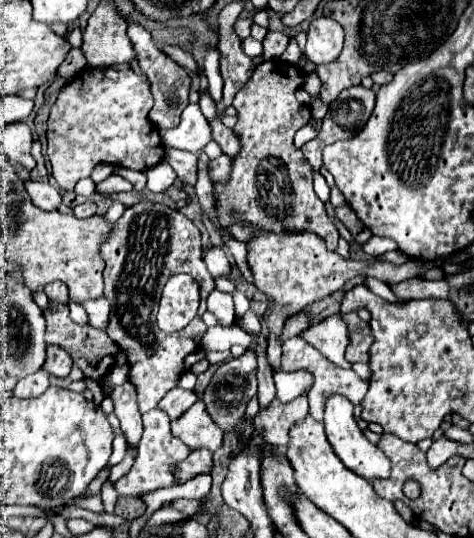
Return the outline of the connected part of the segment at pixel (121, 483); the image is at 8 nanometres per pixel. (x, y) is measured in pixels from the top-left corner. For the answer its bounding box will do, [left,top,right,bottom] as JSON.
[113,409,191,497]

